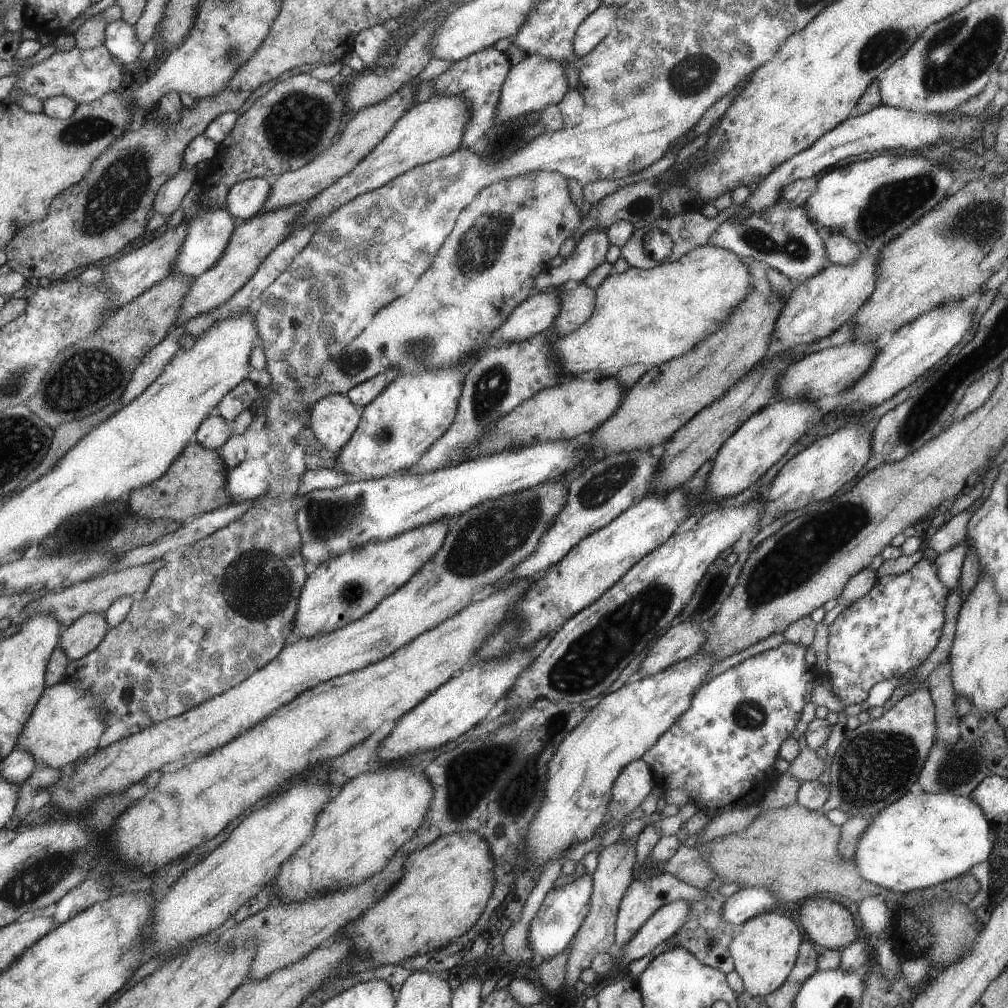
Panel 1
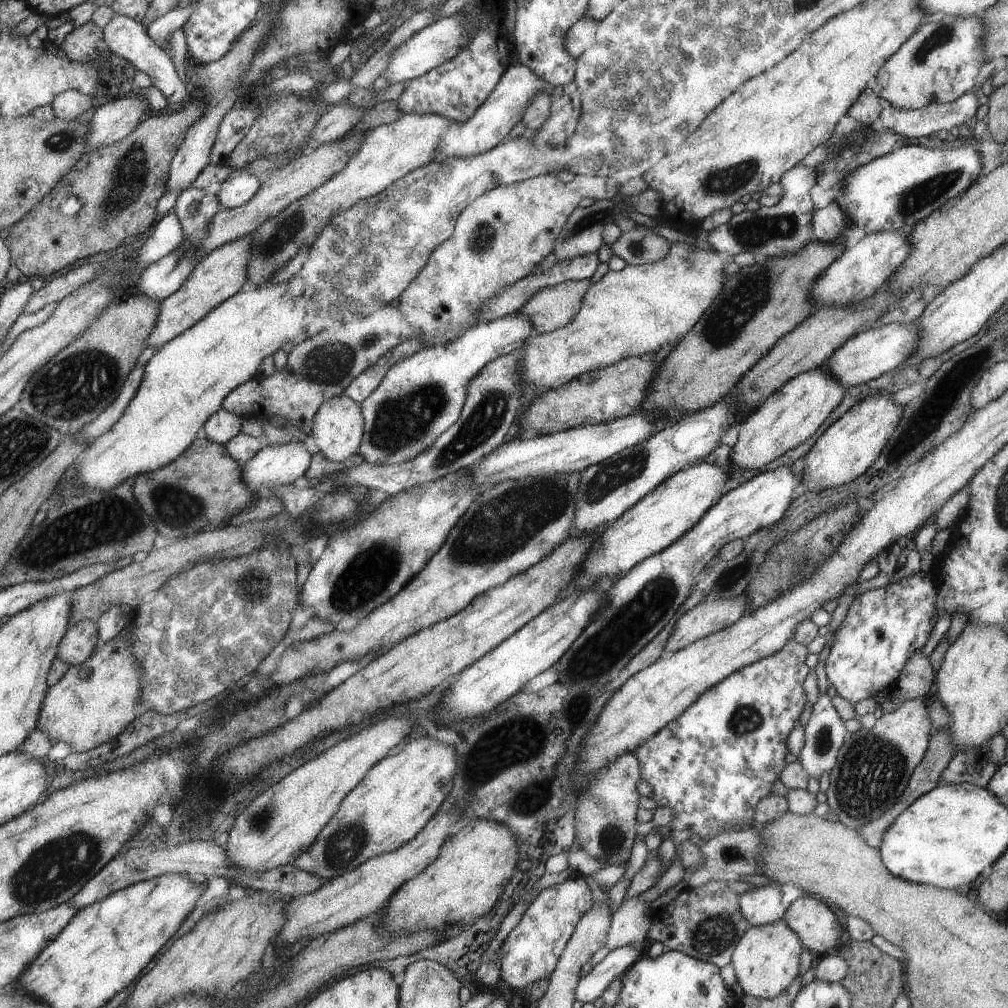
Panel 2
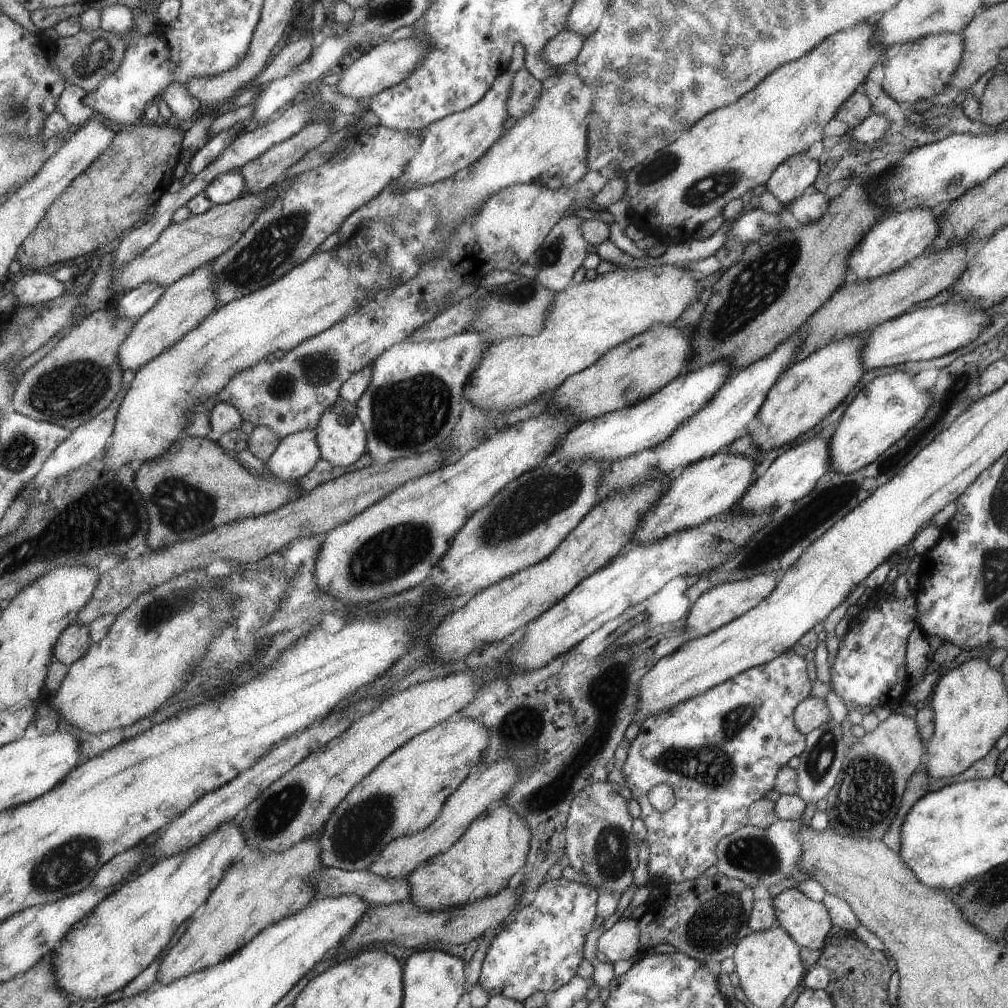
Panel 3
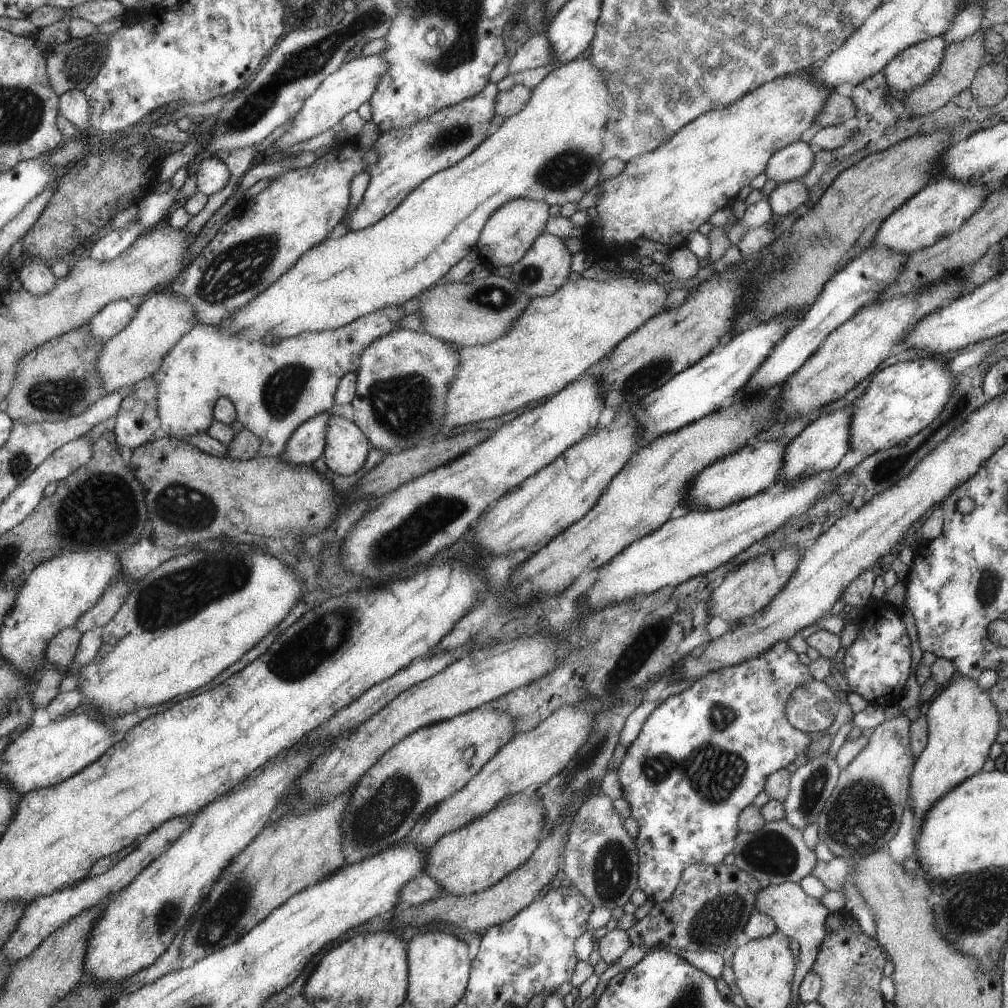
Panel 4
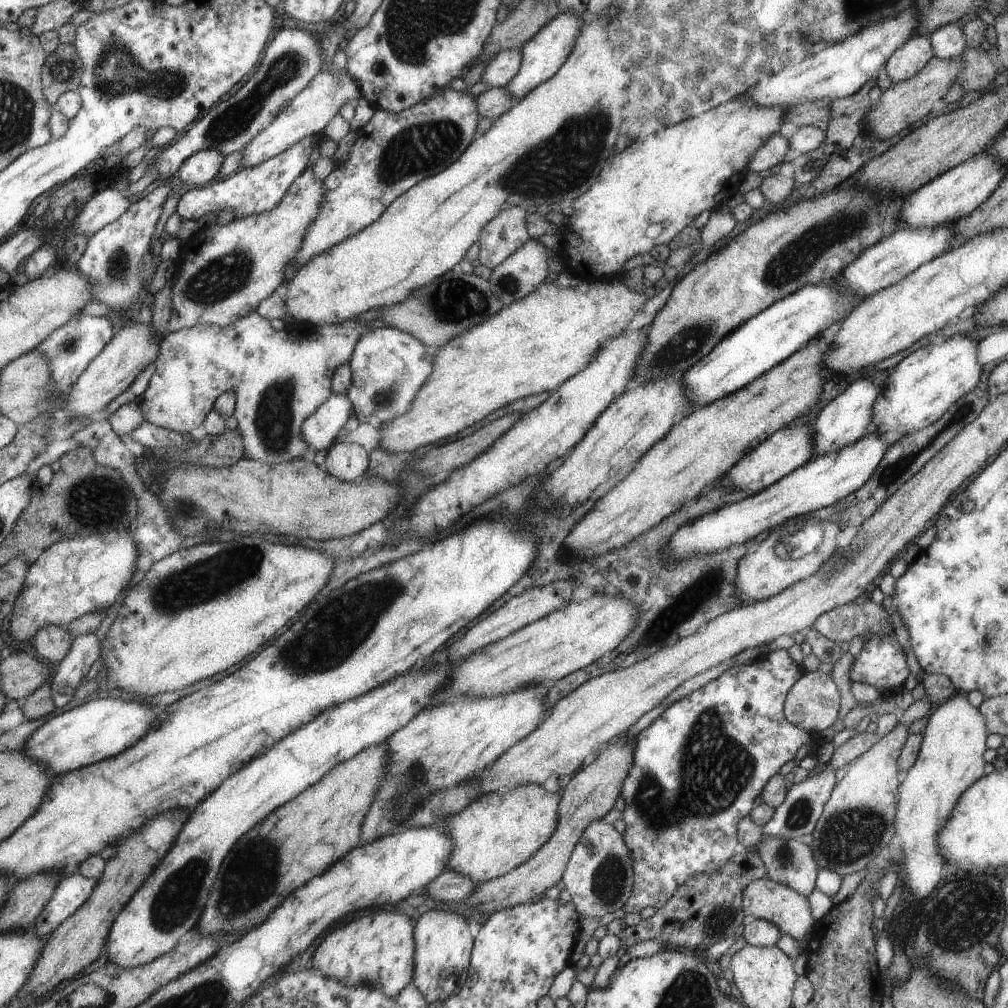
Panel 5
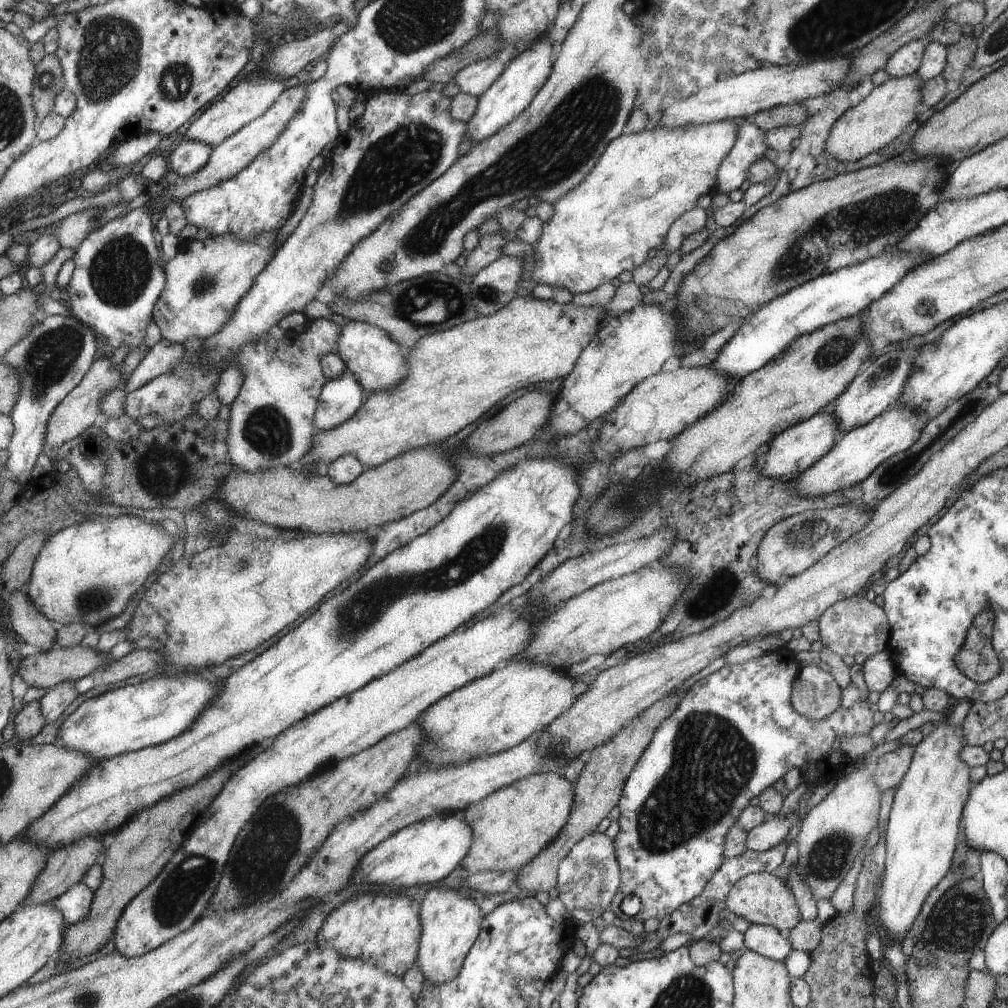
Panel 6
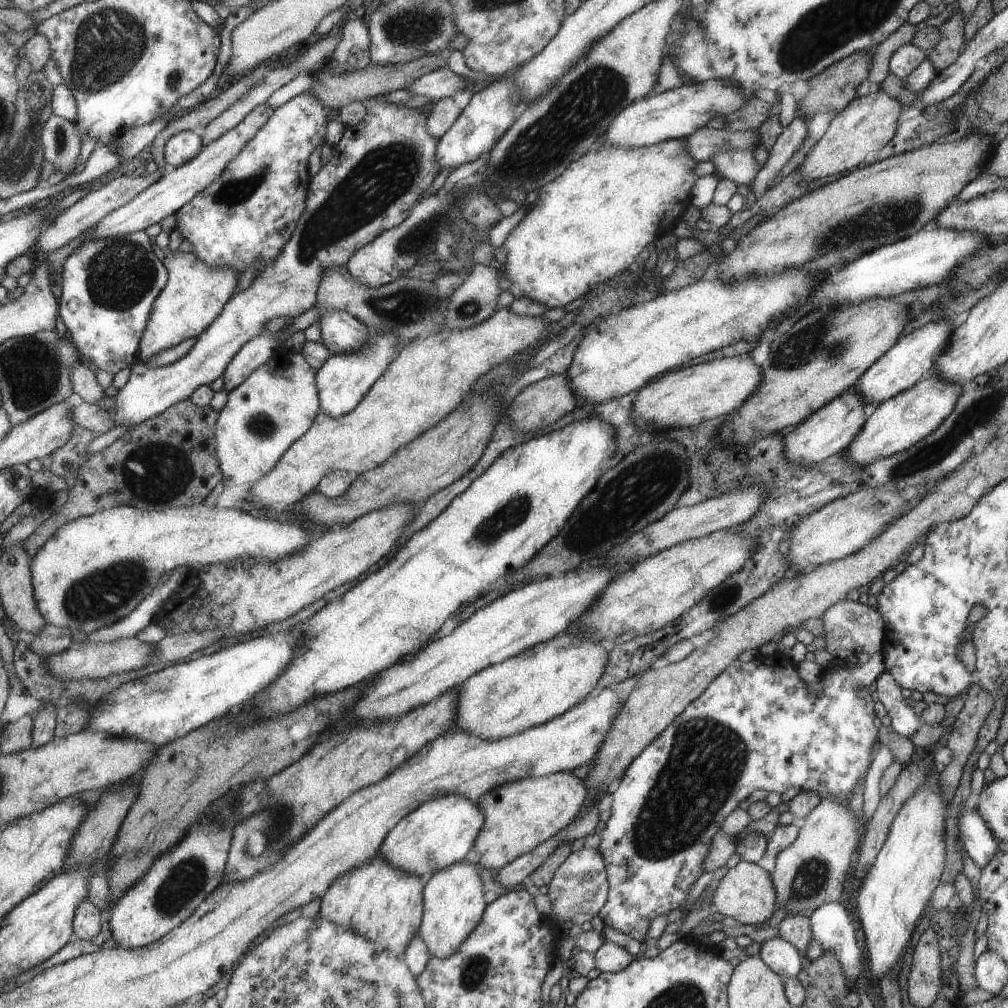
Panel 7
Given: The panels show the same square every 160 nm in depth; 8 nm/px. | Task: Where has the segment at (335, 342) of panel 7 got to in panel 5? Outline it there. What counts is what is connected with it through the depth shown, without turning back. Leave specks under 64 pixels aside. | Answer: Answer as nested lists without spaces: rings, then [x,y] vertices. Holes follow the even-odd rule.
[[[391,327],[376,328],[368,329],[355,342],[347,364],[353,377],[346,396],[353,404],[353,414],[359,423],[368,423],[379,429],[385,422],[390,422],[391,418],[410,410],[415,394],[430,378],[434,355],[431,348],[423,346],[411,334]]]

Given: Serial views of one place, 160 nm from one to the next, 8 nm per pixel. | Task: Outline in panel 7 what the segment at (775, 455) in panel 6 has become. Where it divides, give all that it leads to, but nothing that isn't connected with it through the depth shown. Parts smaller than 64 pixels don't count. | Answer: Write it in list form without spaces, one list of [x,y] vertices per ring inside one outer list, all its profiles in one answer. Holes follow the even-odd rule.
[[[852,390],[835,397],[810,414],[792,431],[784,435],[781,444],[786,446],[786,458],[796,465],[814,465],[838,452],[843,452],[850,442],[861,432],[869,409],[862,400],[862,395]]]

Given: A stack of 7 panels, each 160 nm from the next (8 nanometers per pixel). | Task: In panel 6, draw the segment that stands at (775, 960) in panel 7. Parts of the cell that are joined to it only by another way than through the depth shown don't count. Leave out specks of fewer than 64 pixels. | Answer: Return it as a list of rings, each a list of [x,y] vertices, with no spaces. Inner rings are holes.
[[[751,924],[743,934],[743,949],[777,962],[784,962],[792,949],[786,936],[781,933],[782,930],[778,931],[773,926]]]

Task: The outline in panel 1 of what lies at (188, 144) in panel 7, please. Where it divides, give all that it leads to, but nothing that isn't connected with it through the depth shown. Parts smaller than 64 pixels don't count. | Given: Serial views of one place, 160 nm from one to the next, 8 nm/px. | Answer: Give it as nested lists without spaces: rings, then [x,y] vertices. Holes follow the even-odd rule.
[[[251,177],[230,186],[225,210],[236,220],[254,217],[270,194],[270,185],[263,177]]]

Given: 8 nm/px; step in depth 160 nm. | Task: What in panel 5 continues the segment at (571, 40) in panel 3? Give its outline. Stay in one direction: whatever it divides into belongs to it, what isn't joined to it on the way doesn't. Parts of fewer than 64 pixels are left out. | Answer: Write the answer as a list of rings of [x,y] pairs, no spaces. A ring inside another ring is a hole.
[[[507,49],[499,52],[487,62],[480,82],[491,88],[505,87],[518,74],[520,61],[520,50]]]

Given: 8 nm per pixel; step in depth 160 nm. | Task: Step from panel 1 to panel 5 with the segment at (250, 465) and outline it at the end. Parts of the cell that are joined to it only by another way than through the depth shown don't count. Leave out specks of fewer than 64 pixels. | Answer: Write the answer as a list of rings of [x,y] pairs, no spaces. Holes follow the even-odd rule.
[[[329,394],[327,401],[302,423],[302,436],[315,451],[325,451],[333,445],[338,431],[346,423],[353,404],[346,394]]]

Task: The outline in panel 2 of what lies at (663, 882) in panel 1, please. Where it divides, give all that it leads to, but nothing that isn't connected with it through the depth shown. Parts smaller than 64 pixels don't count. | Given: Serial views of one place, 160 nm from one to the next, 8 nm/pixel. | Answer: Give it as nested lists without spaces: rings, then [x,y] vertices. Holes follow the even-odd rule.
[[[638,895],[623,899],[612,912],[605,948],[613,950],[624,944],[641,945],[651,926],[652,910]]]

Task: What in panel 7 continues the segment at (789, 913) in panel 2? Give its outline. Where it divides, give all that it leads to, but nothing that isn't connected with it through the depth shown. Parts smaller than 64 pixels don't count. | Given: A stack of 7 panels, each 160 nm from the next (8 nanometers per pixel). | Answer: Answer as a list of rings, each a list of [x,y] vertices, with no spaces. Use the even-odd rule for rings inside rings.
[[[739,861],[718,881],[711,897],[711,906],[713,911],[723,916],[733,917],[739,925],[757,926],[777,911],[777,892],[768,871],[755,863]]]

